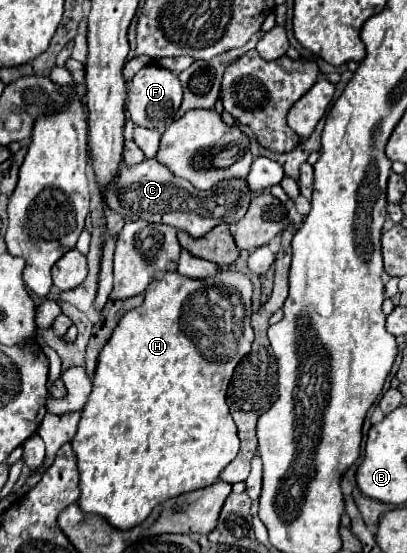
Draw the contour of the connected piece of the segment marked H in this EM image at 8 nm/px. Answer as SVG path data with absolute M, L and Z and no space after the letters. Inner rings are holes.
M221 268L219 274L215 274L215 278L209 278L207 282L203 280L195 280L195 278L183 278L177 272L171 274L163 274L161 278L155 278L151 282L151 286L145 292L145 300L139 308L129 310L119 326L115 328L113 336L109 338L109 342L105 344L105 348L99 354L97 360L97 370L93 376L93 392L89 394L85 408L81 412L81 422L79 422L79 430L75 434L75 438L71 440L73 450L77 454L77 466L79 466L79 488L81 488L81 496L79 496L79 508L83 508L83 512L93 512L93 514L101 514L103 518L107 518L107 522L111 522L111 526L119 528L119 530L129 530L137 524L141 524L151 510L173 496L179 496L183 492L191 492L191 490L199 490L205 486L211 486L219 480L219 474L225 466L229 466L229 462L237 456L239 452L239 438L237 427L229 406L225 402L225 394L229 388L229 380L233 376L235 366L241 362L241 358L245 354L249 354L251 344L253 344L253 330L251 330L251 296L253 296L253 282L247 274L237 272L237 270L229 270L229 268Z

